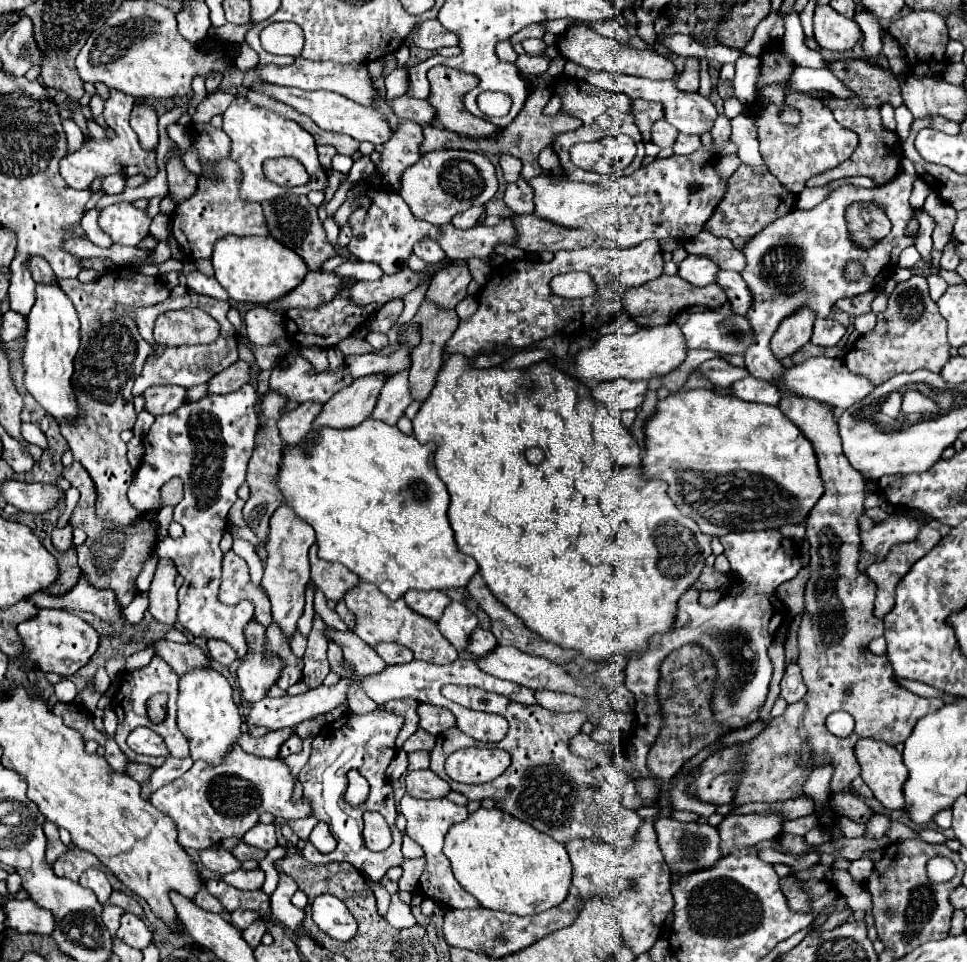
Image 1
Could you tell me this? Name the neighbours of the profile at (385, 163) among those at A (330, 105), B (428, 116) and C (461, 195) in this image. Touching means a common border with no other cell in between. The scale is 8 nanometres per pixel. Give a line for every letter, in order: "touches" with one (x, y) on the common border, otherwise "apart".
A: touches (389, 137)
B: touches (413, 122)
C: touches (403, 173)

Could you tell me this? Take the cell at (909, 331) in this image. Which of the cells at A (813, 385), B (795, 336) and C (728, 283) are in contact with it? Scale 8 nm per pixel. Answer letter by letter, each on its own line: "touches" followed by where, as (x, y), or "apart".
A: touches (858, 374)
B: apart
C: apart

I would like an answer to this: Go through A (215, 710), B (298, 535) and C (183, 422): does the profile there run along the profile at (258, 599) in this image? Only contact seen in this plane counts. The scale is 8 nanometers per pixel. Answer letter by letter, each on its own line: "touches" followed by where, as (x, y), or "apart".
A: apart
B: touches (269, 601)
C: touches (235, 603)

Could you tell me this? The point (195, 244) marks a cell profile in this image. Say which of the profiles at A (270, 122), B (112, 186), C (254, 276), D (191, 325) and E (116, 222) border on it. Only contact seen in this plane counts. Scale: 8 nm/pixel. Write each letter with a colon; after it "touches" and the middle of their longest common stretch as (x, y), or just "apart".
A: touches (238, 182)
B: apart
C: touches (235, 236)
D: apart
E: apart

